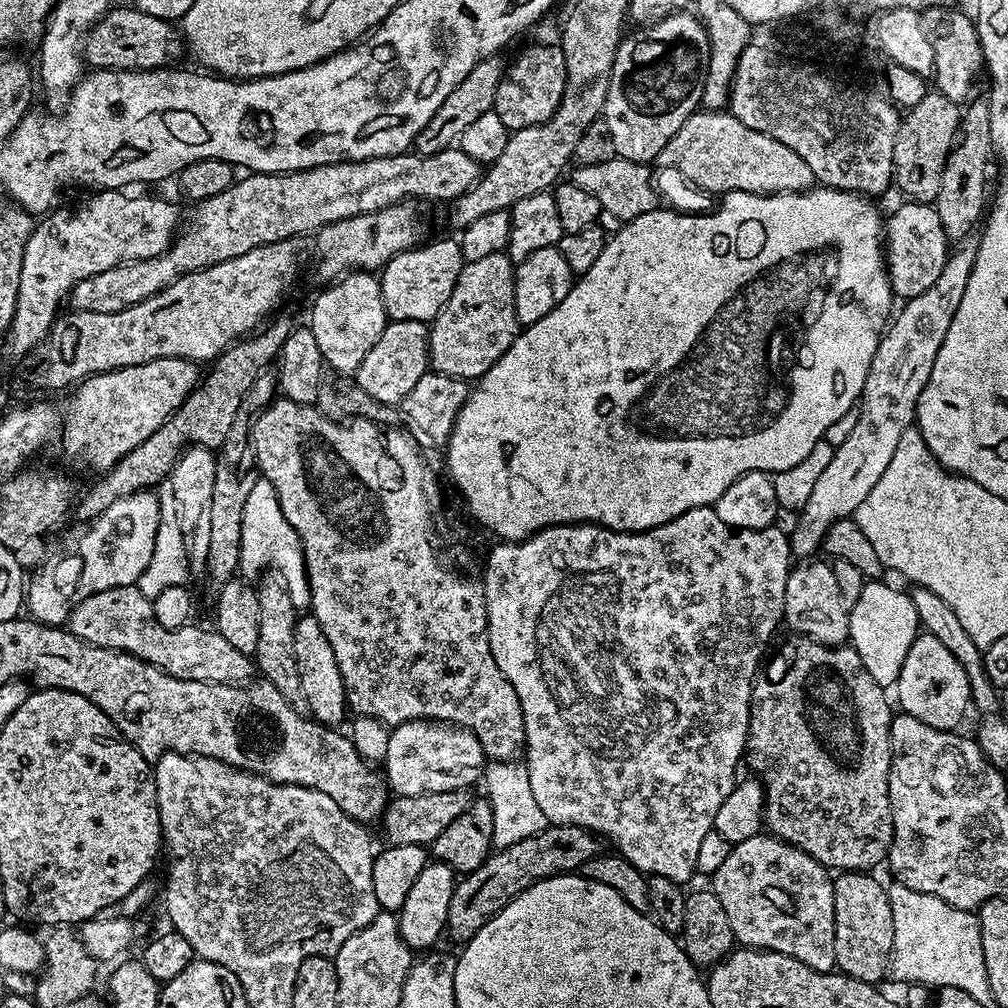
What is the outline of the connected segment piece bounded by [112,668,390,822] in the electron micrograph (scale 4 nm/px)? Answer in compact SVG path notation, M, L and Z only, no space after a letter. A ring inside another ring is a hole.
M156 668L156 684L148 692L136 692L136 712L128 712L124 720L112 720L114 726L140 751L142 758L155 762L167 752L183 756L209 756L232 768L253 772L272 784L293 784L330 794L334 802L352 820L372 822L378 808L387 808L390 789L379 771L371 772L369 761L357 750L351 735L344 736L335 727L318 724L289 704L272 683L260 678L255 682L238 684L207 684L179 680Z

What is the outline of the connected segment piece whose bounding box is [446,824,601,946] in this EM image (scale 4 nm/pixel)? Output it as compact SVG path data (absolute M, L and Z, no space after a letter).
M554 824L536 836L522 838L522 842L514 842L514 846L495 849L486 858L486 862L482 862L482 866L478 866L478 870L461 875L457 879L456 889L450 898L447 939L452 939L457 946L467 944L474 938L474 934L478 934L478 930L482 926L486 926L486 922L491 916L498 915L515 896L522 894L532 884L537 884L539 880L545 880L547 876L579 873L582 862L590 862L590 858L594 858L601 851L599 843L601 844L601 841L596 833L591 832L589 828L573 824Z

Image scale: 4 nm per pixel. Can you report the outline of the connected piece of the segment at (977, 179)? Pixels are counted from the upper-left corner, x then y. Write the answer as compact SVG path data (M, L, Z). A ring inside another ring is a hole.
M984 98L975 100L973 99L963 109L960 130L955 144L952 145L952 152L948 156L948 164L942 170L942 182L938 186L938 194L934 201L936 213L942 221L942 230L946 230L948 239L952 242L960 242L977 231L986 206L984 194L988 186L988 163L994 160L990 142L988 102Z

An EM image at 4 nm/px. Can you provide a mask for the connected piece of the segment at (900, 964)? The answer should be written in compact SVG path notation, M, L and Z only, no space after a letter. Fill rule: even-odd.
M892 888L888 891L891 898L891 914L894 915L894 946L892 947L889 977L902 984L918 983L928 986L960 988L975 1000L980 992L980 964L985 964L982 955L982 942L979 919L975 913L952 907L933 895L920 891Z

